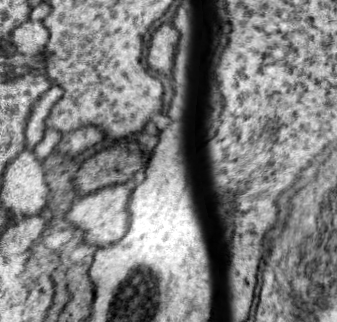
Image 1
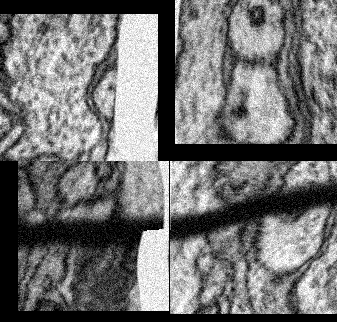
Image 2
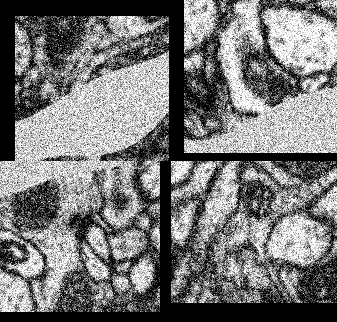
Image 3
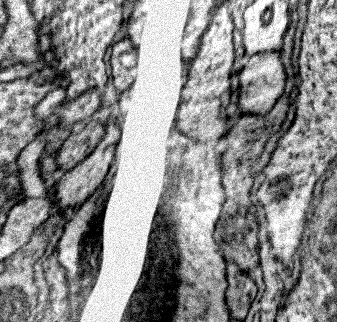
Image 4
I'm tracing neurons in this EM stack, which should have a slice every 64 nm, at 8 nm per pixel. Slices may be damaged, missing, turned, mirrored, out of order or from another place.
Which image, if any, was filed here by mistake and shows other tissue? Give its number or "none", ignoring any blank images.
3

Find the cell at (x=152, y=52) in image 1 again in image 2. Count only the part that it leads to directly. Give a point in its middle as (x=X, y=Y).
(x=106, y=95)

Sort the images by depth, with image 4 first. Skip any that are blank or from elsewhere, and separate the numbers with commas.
4, 2, 1

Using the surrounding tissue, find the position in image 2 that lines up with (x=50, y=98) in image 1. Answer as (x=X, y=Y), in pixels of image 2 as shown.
(x=4, y=135)

